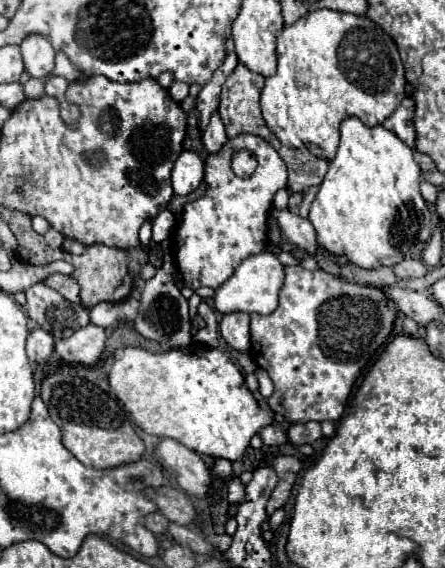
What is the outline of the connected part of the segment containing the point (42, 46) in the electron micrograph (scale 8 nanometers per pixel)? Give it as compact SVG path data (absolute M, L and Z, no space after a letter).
M29 34L21 42L21 52L23 52L23 62L25 70L33 78L45 78L47 74L53 72L55 66L55 48L51 42L41 36L41 34Z

